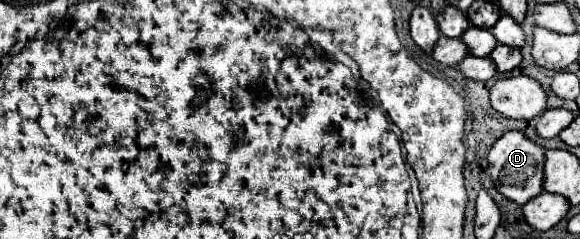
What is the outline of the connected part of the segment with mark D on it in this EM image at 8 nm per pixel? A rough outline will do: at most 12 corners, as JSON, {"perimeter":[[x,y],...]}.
{"perimeter":[[507,131],[489,151],[489,175],[525,205],[543,191],[545,147]]}

